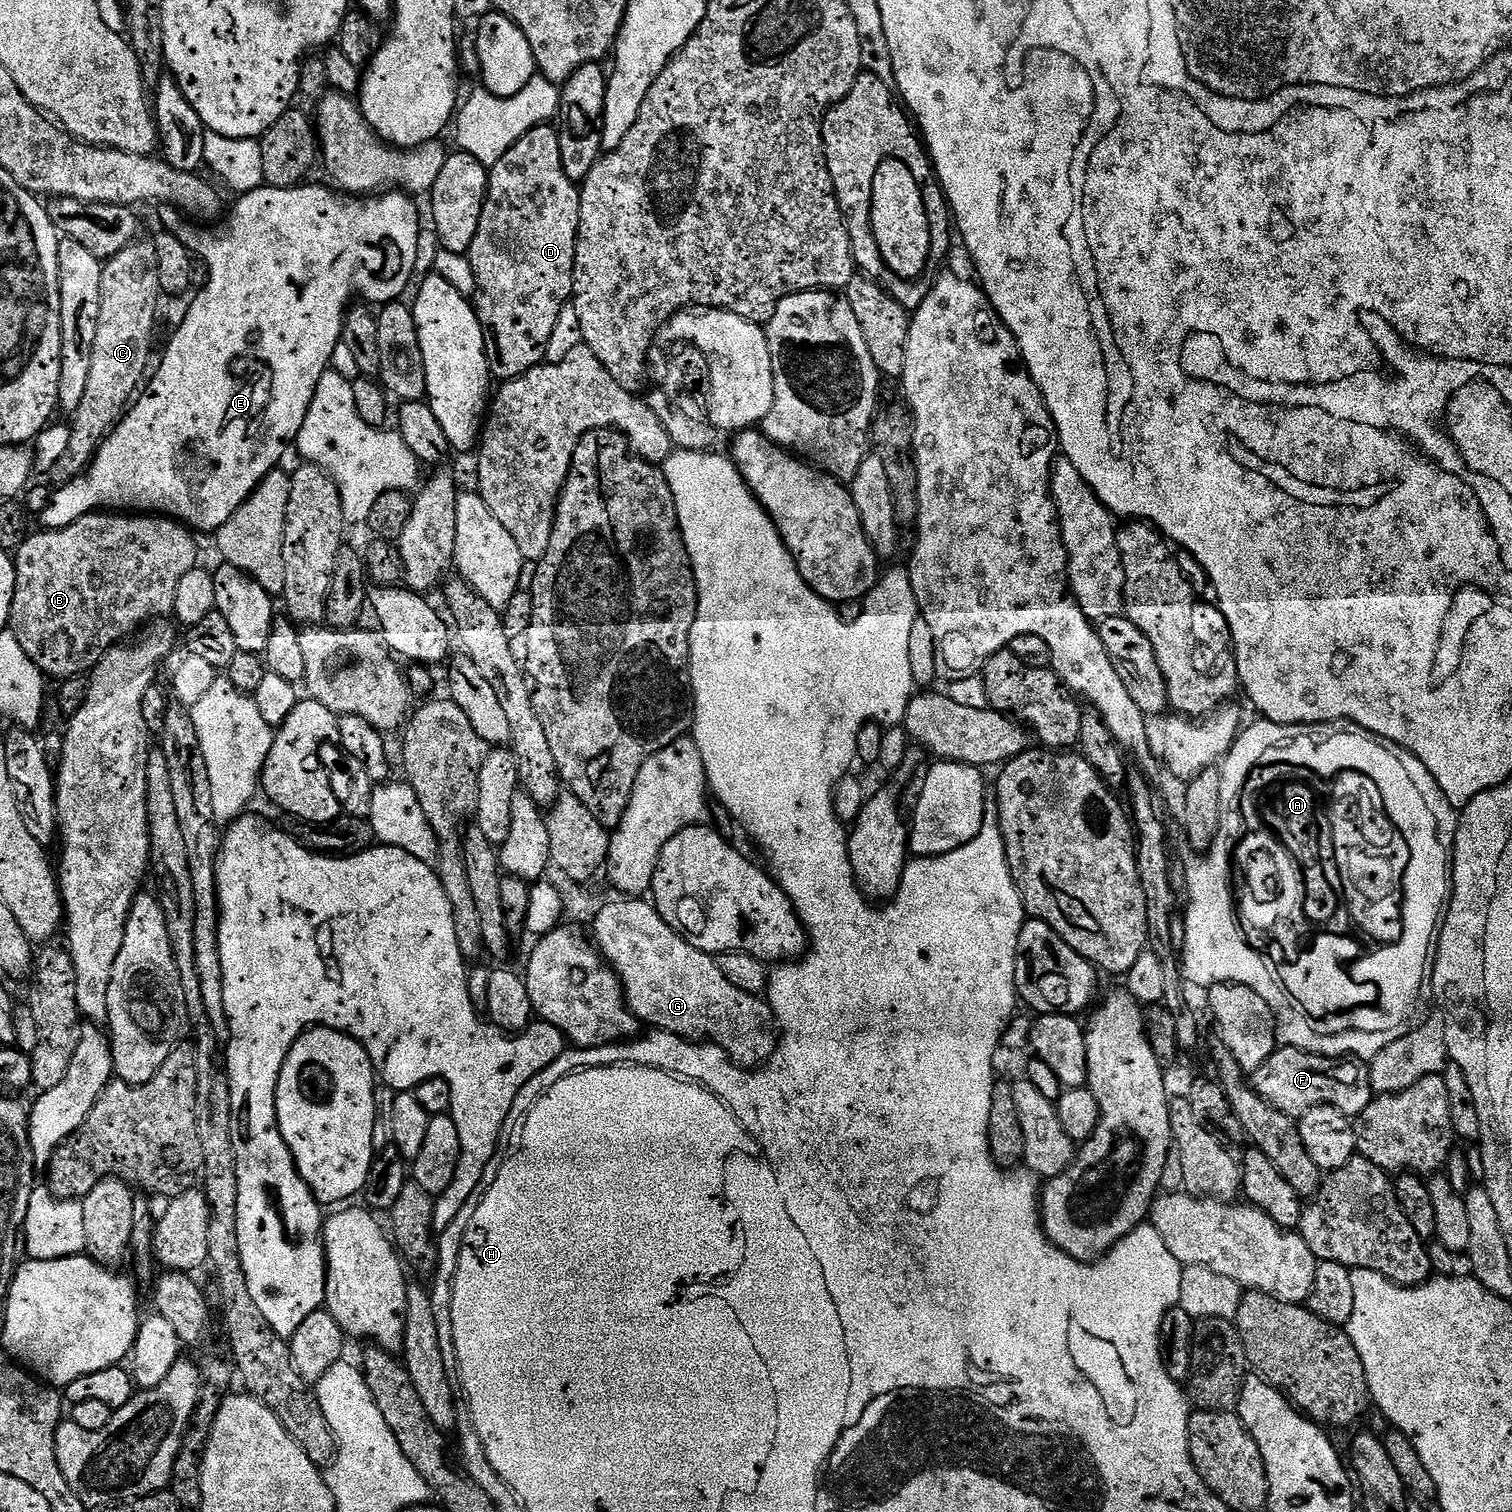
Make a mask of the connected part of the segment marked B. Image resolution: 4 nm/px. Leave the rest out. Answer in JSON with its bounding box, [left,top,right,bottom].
[8,510,198,682]

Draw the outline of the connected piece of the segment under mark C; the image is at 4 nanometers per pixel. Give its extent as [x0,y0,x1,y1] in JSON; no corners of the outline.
[50,238,162,486]

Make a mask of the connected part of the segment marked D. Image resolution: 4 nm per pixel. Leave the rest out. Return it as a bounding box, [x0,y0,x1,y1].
[466,123,580,382]

